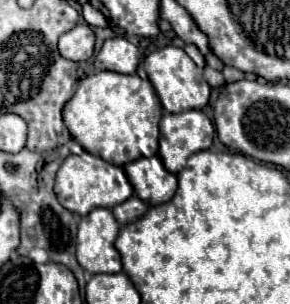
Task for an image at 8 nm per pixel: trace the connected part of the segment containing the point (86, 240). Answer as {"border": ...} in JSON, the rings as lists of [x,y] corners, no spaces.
{"border":[[[95,209],[79,223],[77,261],[89,273],[119,273],[121,255],[115,249],[119,223],[109,209]]]}

